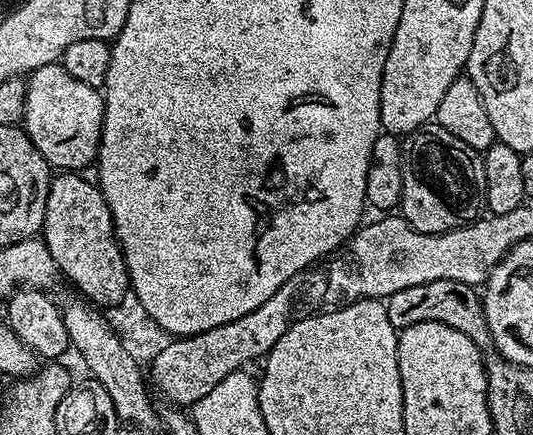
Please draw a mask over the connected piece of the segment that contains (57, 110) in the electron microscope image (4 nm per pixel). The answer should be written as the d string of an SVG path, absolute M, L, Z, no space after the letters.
M58 62L31 70L26 78L26 103L22 122L27 136L36 144L40 156L58 172L82 172L98 157L104 124L103 91L83 84Z

